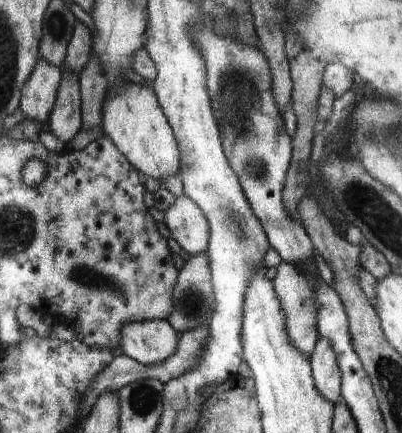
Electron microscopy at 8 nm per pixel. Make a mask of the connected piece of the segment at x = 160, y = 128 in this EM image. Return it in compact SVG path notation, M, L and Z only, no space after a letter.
M125 82L113 93L108 93L103 103L104 134L126 155L136 170L160 182L181 172L181 151L173 127L159 105L157 94L151 85Z

